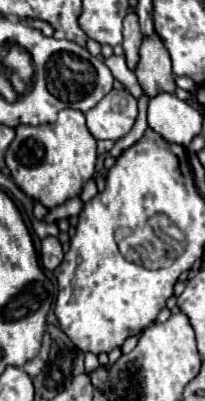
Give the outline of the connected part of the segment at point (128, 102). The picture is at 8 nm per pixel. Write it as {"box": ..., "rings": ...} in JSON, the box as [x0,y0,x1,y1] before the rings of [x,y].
{"box":[85,88,137,140],"rings":[[[113,88],[85,112],[85,118],[89,132],[97,140],[119,140],[137,118],[137,100],[125,88]]]}

